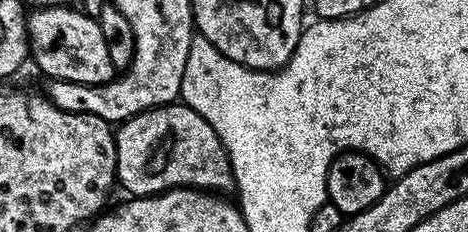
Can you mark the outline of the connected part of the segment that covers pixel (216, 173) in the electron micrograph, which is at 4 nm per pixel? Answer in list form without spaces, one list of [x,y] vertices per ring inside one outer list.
[[[182,103],[146,109],[115,129],[115,175],[131,197],[154,197],[168,189],[234,190],[231,160],[213,127]]]

